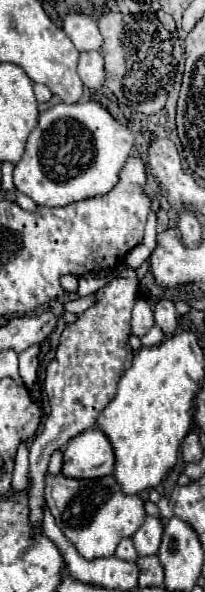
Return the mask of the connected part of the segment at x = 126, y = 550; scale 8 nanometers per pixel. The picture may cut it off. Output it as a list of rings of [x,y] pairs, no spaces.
[[[125,538],[125,540],[119,542],[115,556],[121,558],[121,560],[133,560],[133,562],[135,562],[139,554],[137,554],[137,550],[135,550],[135,546],[133,546],[133,540],[131,540],[131,538]]]

